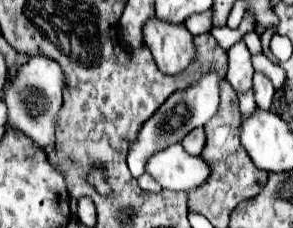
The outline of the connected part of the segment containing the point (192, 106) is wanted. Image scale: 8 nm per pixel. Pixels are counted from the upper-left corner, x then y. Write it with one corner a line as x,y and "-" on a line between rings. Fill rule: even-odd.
211,67
207,73
201,75
201,79
187,89
181,89
177,93
173,93
159,109
157,113
143,125
141,129
141,137
137,139
135,147
129,149
129,157
127,157
127,165
133,177
139,177
143,173
145,167
145,157
149,157
149,153
155,153
157,149
165,149
177,141
181,141
191,129
195,127
203,127
213,113
219,107
219,83
221,83
221,75
217,73
215,67

